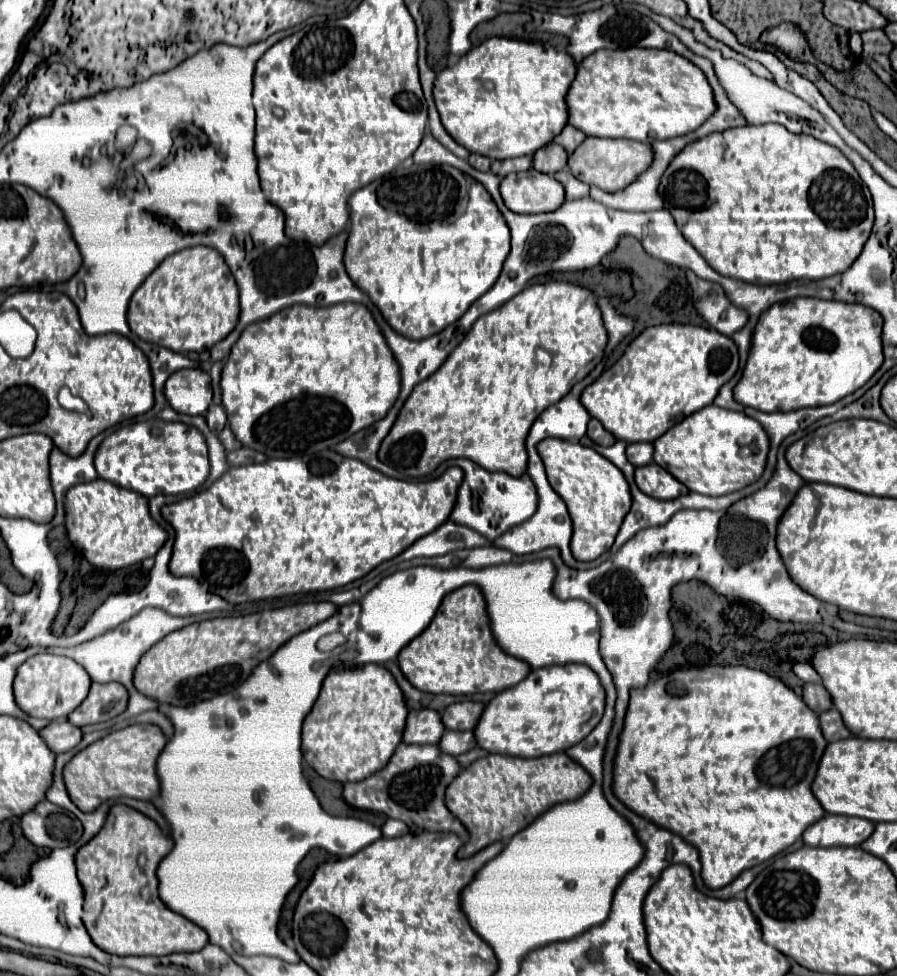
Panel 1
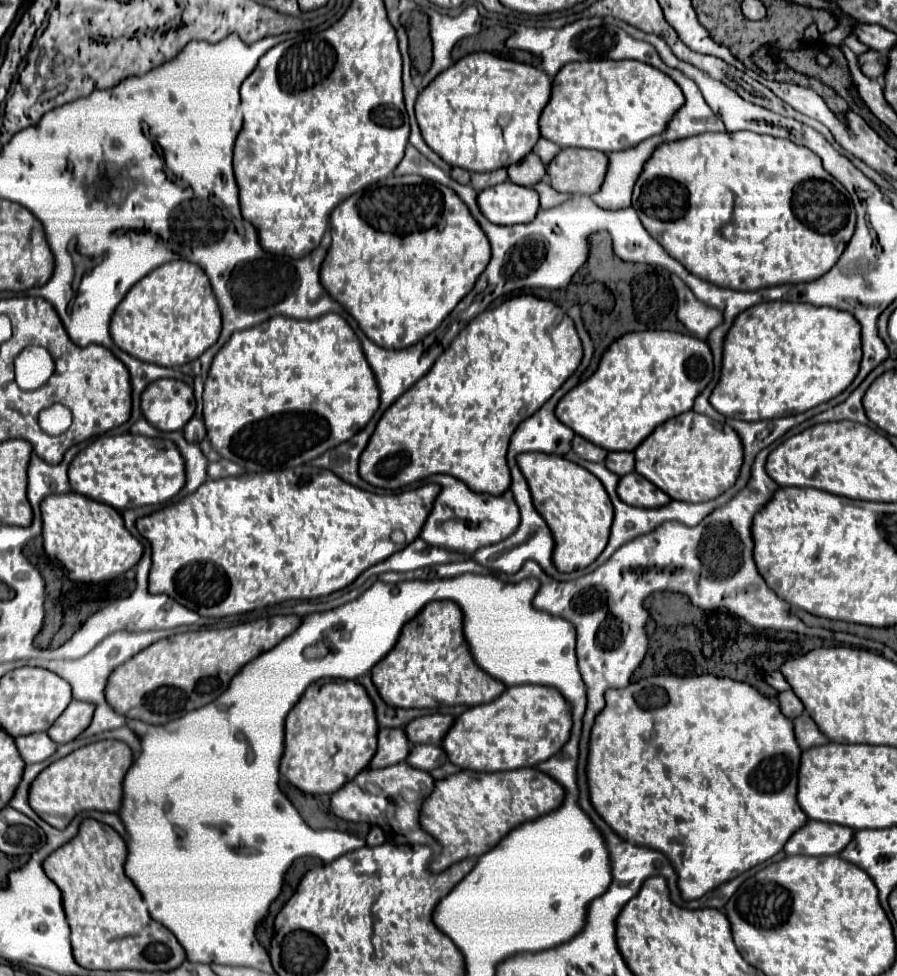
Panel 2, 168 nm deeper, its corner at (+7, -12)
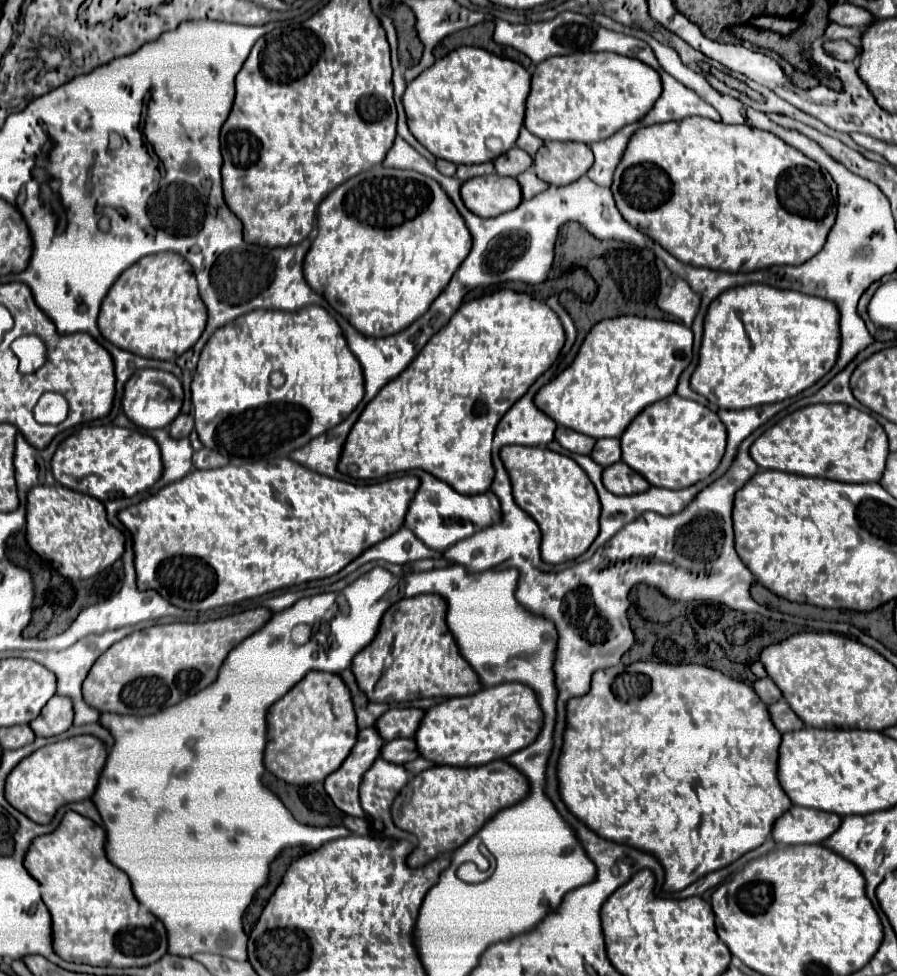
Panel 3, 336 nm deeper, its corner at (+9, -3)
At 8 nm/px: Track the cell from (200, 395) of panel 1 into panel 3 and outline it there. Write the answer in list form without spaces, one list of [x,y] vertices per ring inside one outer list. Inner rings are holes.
[[[140,369],[134,371],[134,375],[124,385],[122,409],[124,415],[140,429],[164,429],[180,413],[182,397],[182,383],[172,373],[160,369]]]

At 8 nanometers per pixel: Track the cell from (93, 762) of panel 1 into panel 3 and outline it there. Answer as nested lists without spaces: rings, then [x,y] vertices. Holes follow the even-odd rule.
[[[76,735],[50,745],[44,745],[24,757],[6,777],[4,797],[6,801],[24,813],[34,823],[50,823],[56,809],[72,803],[90,799],[100,771],[106,761],[106,747],[92,735]]]

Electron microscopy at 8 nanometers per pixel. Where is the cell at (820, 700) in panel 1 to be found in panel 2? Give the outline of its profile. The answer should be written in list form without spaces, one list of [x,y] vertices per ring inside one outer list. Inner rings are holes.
[[[788,690],[788,692],[780,692],[778,694],[778,702],[780,702],[780,708],[782,712],[788,716],[788,718],[798,718],[800,714],[804,714],[804,704],[798,700],[798,696]]]

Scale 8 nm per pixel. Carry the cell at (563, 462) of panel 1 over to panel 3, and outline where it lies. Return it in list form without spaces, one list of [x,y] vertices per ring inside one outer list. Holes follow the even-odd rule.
[[[508,445],[502,447],[500,459],[512,483],[512,495],[522,511],[532,515],[542,533],[540,557],[544,563],[564,563],[580,557],[596,539],[600,527],[600,501],[594,485],[582,467],[566,455],[546,447]]]

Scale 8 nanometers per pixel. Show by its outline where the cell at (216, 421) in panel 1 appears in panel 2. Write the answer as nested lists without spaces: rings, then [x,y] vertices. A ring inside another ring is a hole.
[[[192,418],[186,426],[184,426],[184,436],[188,442],[202,442],[206,438],[206,426],[204,426],[204,420],[200,418]]]

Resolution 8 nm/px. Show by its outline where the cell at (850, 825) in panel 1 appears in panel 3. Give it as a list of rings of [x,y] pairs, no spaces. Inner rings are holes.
[[[790,807],[772,827],[772,839],[784,845],[798,843],[822,843],[840,827],[836,813],[826,813],[806,807]]]

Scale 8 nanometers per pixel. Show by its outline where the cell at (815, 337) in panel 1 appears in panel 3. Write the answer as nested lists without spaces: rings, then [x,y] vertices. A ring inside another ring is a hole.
[[[756,283],[728,289],[708,305],[698,365],[690,377],[690,387],[722,409],[746,409],[794,397],[834,367],[840,349],[838,321],[840,313],[834,303],[820,297]]]

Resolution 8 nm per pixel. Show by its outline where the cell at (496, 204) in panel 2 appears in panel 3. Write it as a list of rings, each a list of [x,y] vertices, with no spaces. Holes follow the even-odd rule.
[[[496,173],[464,181],[460,195],[468,211],[480,217],[496,217],[514,209],[522,201],[518,181],[512,177],[500,177]]]

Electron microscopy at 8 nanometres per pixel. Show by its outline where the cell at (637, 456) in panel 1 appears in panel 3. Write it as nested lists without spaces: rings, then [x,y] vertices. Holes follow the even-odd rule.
[[[596,439],[596,445],[590,451],[590,457],[602,467],[608,467],[620,461],[620,439]]]

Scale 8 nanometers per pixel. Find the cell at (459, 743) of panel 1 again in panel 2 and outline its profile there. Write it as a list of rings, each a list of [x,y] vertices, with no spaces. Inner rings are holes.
[[[414,746],[414,750],[408,756],[408,764],[418,770],[434,770],[440,768],[448,760],[442,746]]]

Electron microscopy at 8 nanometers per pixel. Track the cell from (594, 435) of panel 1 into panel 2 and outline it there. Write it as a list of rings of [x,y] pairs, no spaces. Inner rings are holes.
[[[574,436],[572,448],[574,448],[574,452],[576,452],[580,458],[592,460],[592,462],[602,462],[602,460],[606,460],[606,456],[608,456],[608,450],[604,450],[604,448],[592,444],[592,442],[588,442],[588,440],[582,438],[582,436]]]

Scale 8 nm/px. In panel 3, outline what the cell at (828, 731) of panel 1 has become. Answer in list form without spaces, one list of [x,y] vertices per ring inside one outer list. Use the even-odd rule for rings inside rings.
[[[782,699],[776,701],[774,705],[770,705],[768,711],[770,711],[772,723],[778,727],[780,733],[786,733],[786,731],[794,731],[794,729],[802,729],[804,727],[804,723],[798,719],[798,715]]]

